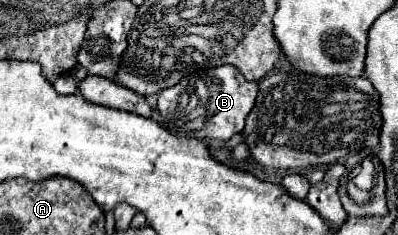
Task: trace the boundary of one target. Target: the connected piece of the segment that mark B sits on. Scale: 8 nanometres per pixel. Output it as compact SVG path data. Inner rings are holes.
M222 65L204 73L184 77L174 87L164 89L158 95L158 113L164 121L164 127L176 137L228 141L232 135L244 129L244 119L254 107L256 91L256 81L244 79L242 73L232 65Z

